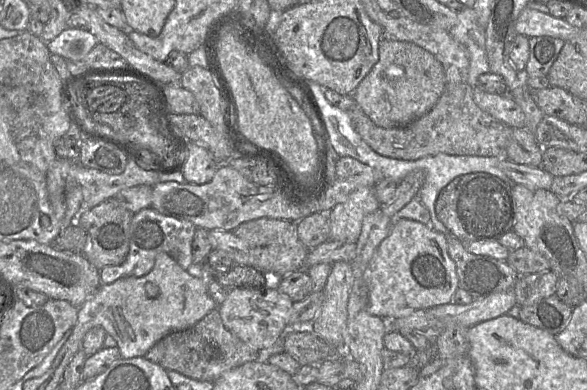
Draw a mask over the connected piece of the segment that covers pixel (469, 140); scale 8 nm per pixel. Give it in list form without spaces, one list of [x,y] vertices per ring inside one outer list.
[[[446,83],[431,110],[403,126],[392,128],[377,126],[355,102],[347,112],[355,131],[376,153],[402,160],[417,160],[439,153],[502,157],[513,129],[476,105],[472,87],[468,83]]]

